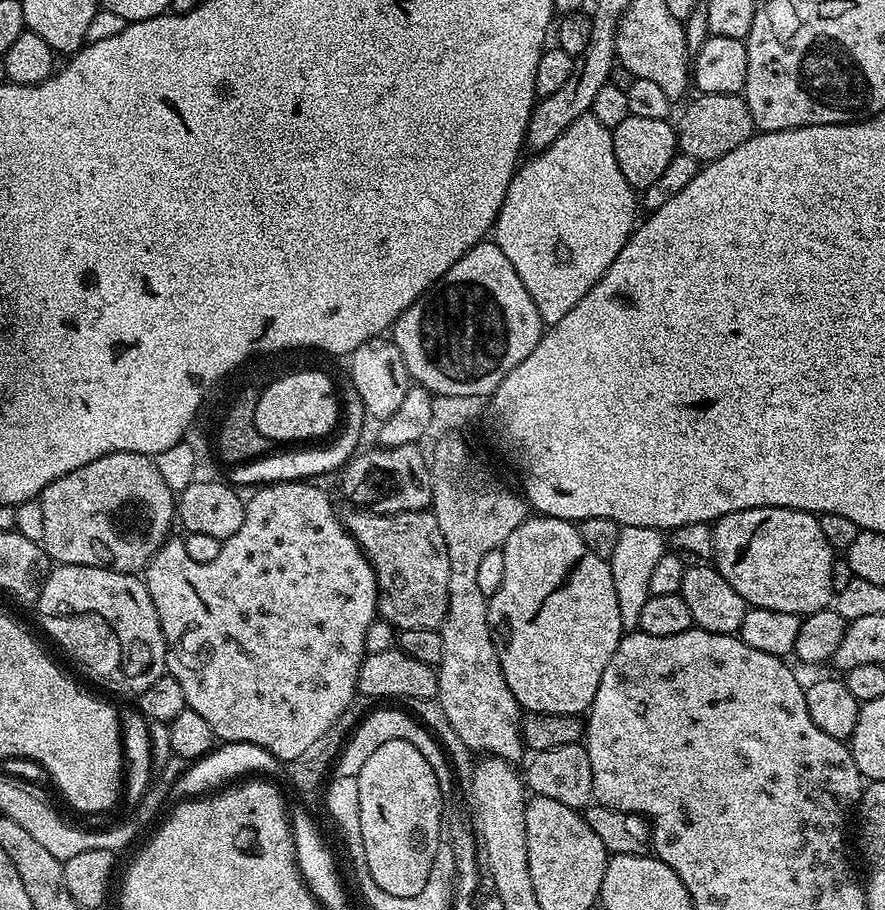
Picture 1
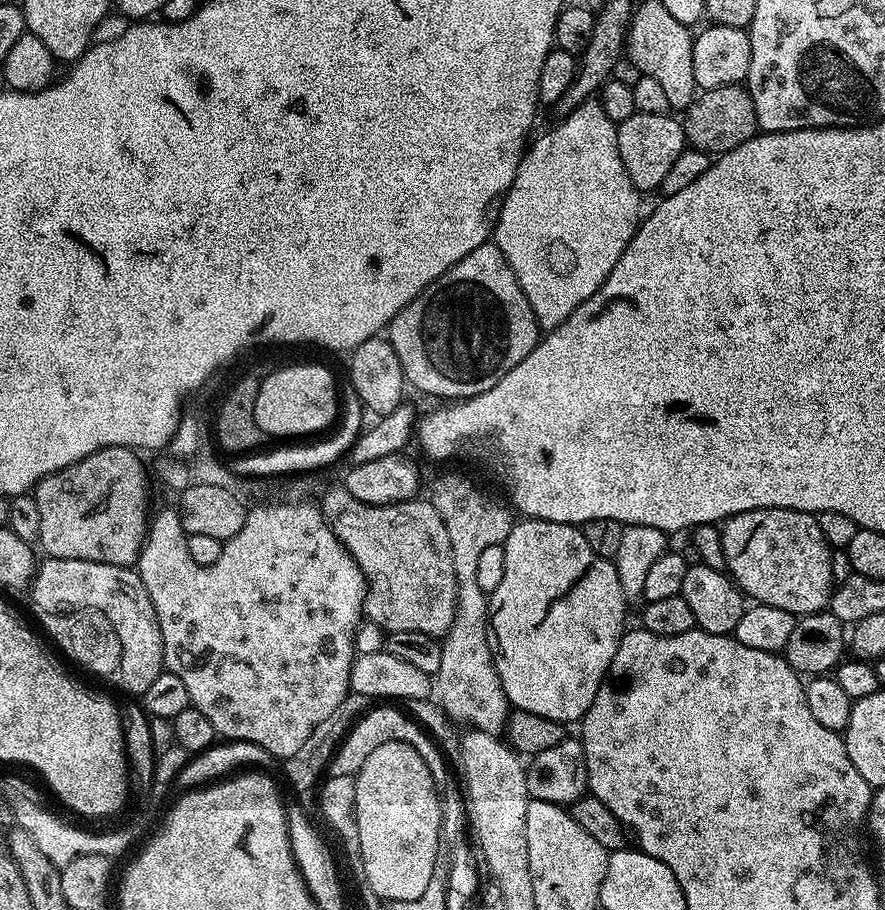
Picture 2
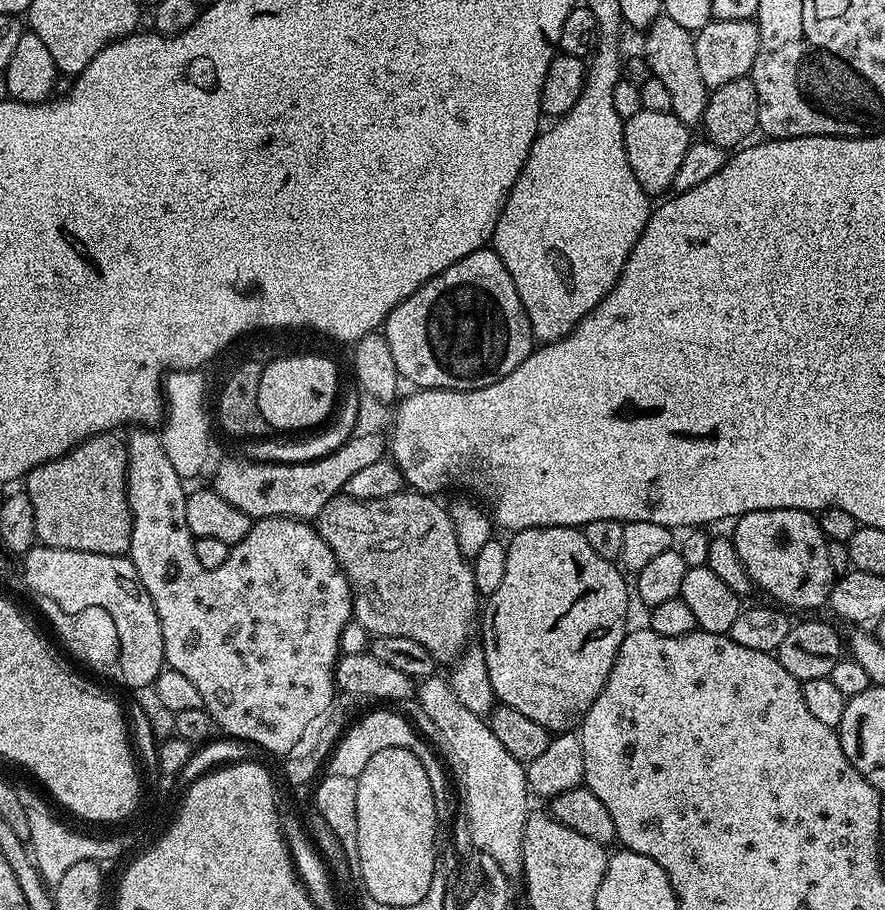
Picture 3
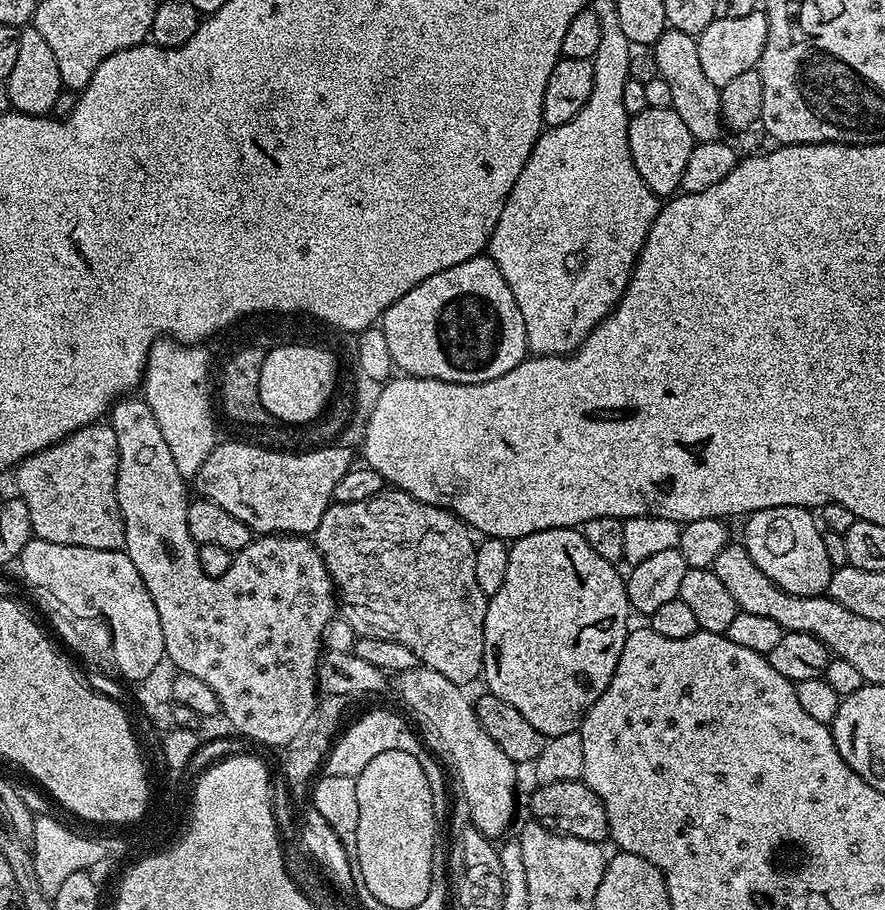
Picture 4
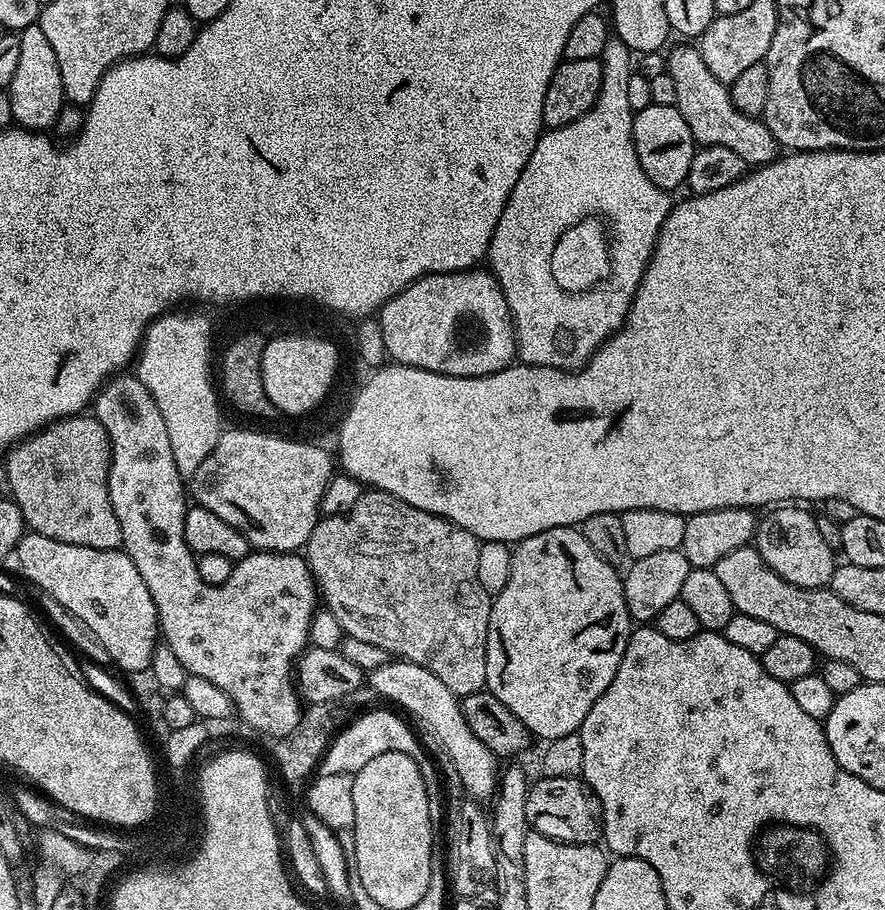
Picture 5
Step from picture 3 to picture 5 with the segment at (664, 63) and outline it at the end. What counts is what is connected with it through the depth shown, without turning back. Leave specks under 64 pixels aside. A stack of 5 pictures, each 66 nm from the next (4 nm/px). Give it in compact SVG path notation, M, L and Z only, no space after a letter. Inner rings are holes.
M684 42L681 48L667 53L668 73L674 78L677 87L678 102L676 109L686 118L686 126L690 126L690 134L695 138L697 145L726 146L734 150L738 158L742 158L750 166L768 164L777 159L778 145L764 124L763 119L753 118L742 114L738 106L734 106L729 85L723 84L702 62L699 47Z

